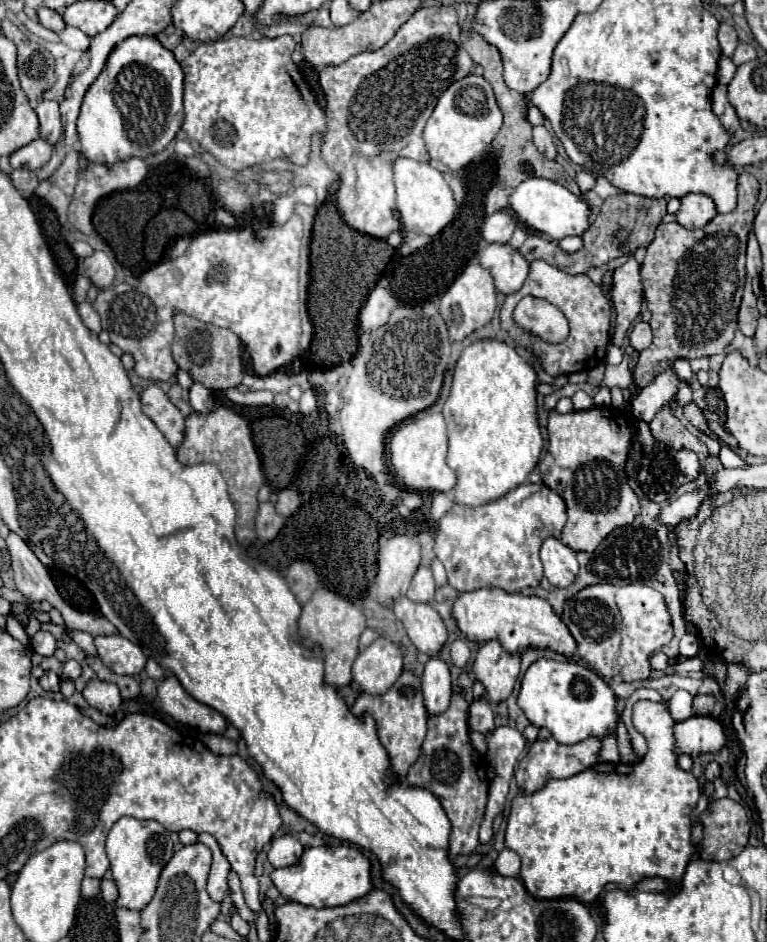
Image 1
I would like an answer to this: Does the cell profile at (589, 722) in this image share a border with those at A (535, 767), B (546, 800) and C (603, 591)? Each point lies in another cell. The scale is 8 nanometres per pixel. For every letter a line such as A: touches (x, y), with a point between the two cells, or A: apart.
A: touches (577, 742)
B: touches (610, 762)
C: touches (591, 668)

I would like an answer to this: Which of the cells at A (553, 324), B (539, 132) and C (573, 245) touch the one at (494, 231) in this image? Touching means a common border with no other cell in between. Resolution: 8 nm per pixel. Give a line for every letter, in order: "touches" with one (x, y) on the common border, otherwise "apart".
A: apart
B: apart
C: apart

